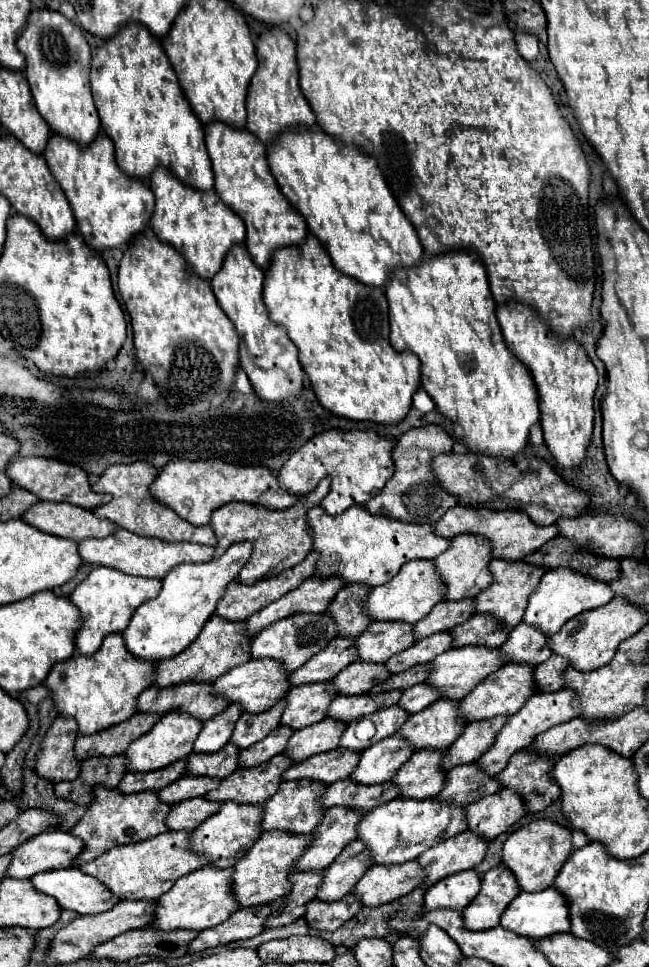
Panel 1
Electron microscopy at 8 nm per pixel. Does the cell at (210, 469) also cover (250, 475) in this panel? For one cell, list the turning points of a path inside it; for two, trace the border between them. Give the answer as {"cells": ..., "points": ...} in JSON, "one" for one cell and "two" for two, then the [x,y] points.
{"cells":"one","points":[[225,487],[244,472]]}

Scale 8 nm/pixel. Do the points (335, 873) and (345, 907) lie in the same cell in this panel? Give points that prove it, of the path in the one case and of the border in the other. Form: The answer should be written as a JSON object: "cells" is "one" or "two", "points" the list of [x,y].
{"cells":"two","points":[[316,896],[319,898],[319,901],[333,902],[340,900],[340,898],[345,898],[348,894],[353,893]]}

